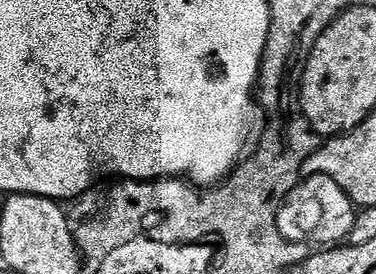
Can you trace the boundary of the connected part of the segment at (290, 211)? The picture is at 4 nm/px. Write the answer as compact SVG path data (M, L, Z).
M309 174L299 181L278 208L277 226L282 236L292 242L305 242L316 248L332 248L343 243L356 226L358 207L342 192L342 188L330 176Z

